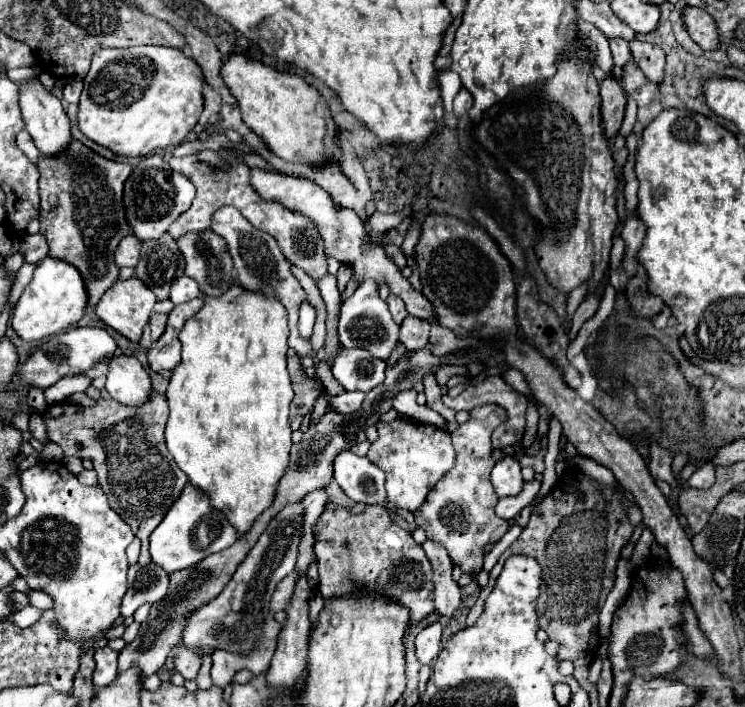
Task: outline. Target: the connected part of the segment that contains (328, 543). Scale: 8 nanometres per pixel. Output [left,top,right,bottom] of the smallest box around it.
[314,505,434,625]

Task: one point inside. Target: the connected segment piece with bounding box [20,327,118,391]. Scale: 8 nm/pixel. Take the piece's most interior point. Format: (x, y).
(71, 352)

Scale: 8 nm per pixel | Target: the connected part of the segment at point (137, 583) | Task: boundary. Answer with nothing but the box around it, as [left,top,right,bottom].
[122,563,168,617]

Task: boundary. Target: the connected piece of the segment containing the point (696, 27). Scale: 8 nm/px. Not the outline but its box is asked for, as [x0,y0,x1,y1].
[684,7,720,51]

